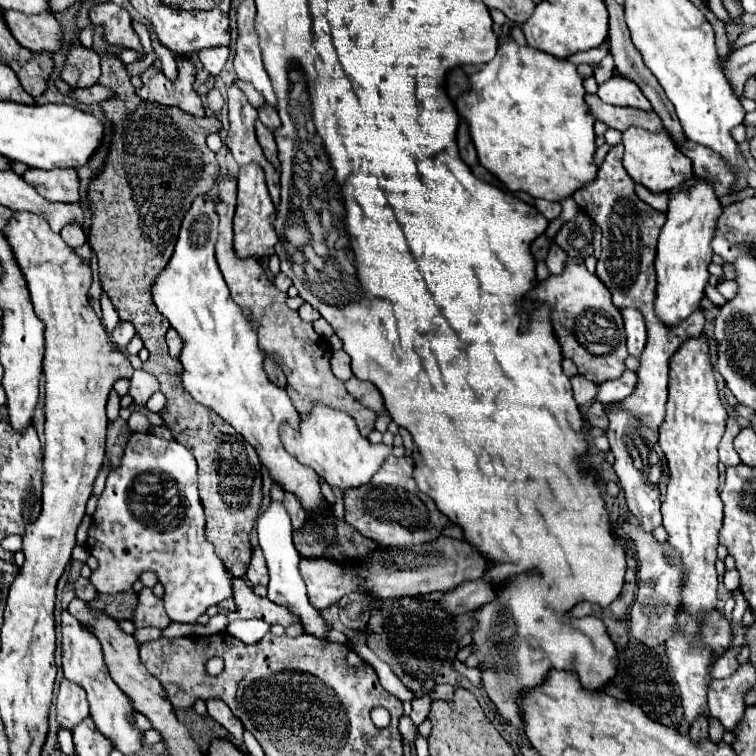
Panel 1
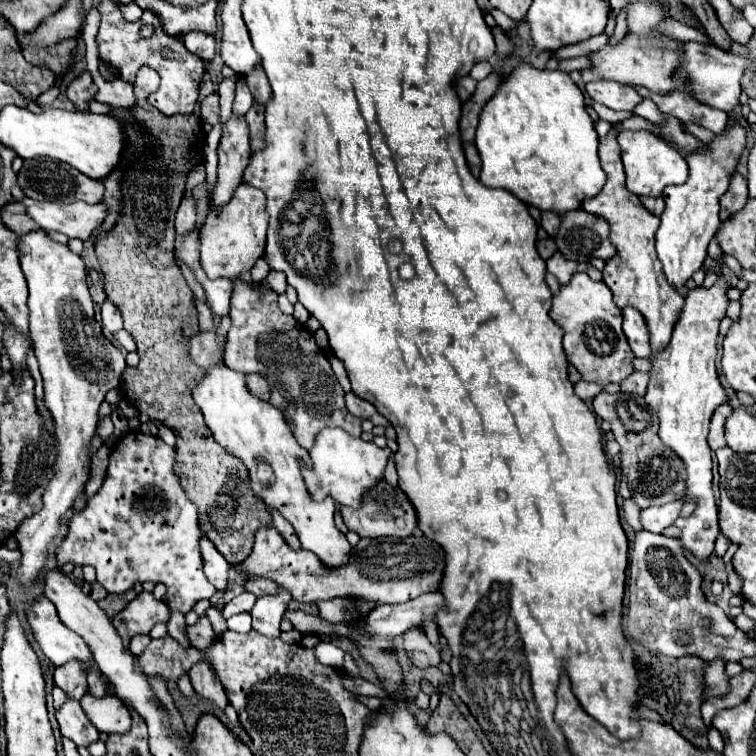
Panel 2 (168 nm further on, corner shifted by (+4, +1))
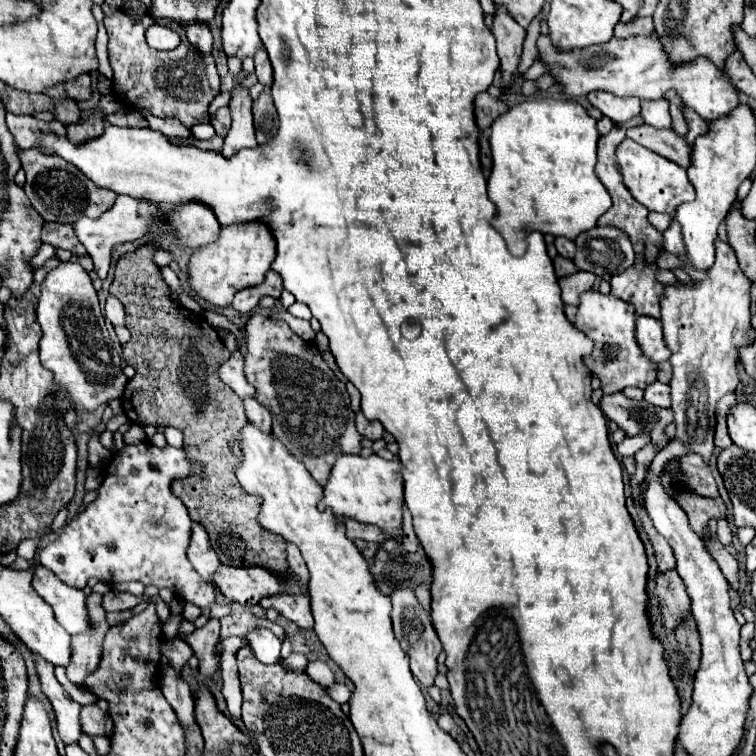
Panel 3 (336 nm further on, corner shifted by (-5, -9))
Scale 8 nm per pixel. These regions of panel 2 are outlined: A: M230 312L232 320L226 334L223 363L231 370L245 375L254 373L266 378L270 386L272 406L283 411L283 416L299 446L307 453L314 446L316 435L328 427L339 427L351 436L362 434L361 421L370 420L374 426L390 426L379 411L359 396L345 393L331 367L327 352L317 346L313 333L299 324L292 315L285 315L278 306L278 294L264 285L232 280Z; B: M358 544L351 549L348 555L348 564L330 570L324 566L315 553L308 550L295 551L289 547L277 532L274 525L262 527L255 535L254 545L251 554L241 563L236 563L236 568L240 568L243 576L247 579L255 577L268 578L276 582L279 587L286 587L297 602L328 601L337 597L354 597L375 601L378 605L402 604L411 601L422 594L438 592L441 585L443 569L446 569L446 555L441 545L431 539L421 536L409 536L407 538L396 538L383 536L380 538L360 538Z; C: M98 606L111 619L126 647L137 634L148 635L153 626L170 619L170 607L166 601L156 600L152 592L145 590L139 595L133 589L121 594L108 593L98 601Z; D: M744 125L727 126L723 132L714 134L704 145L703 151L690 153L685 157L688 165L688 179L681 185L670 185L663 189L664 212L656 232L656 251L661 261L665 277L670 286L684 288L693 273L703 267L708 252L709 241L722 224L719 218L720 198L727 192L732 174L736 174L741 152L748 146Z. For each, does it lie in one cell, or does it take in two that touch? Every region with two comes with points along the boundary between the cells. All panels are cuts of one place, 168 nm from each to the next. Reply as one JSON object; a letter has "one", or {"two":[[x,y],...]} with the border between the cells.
{"A":{"two":[[345,393],[343,396],[345,406],[362,420]]},"B":"one","C":{"two":[[136,595],[124,608],[111,619]]},"D":"one"}

